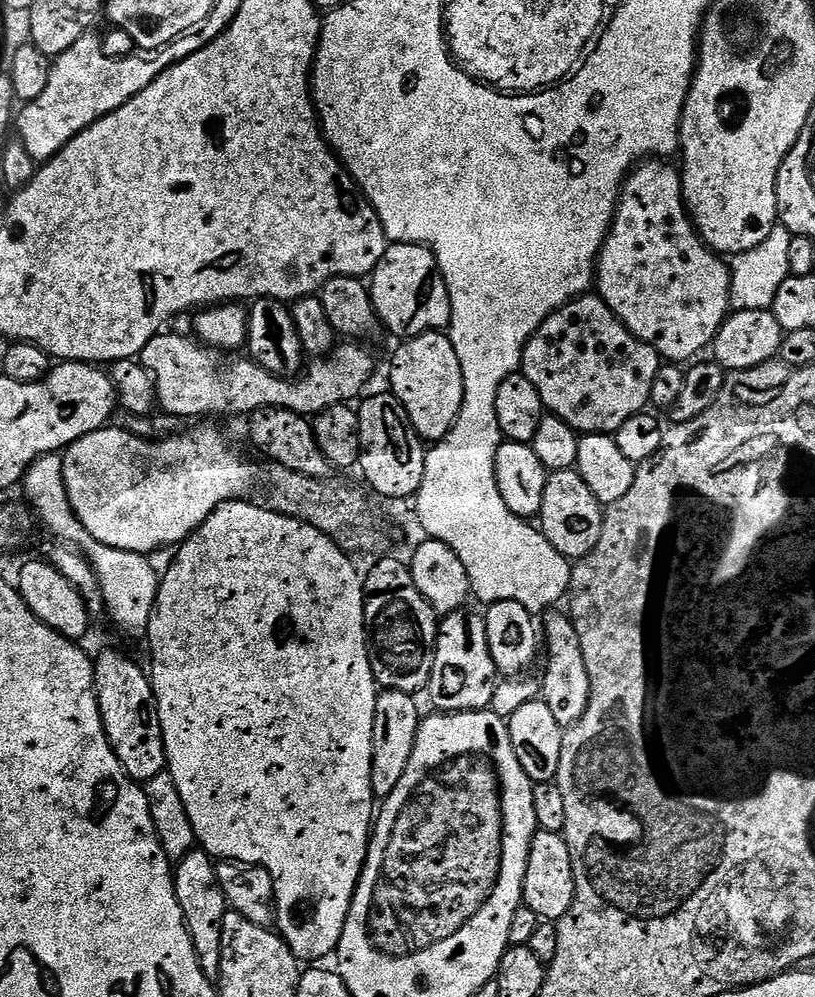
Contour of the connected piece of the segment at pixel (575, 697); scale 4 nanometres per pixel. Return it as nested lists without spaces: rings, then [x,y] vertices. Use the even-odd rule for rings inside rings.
[[[552,610],[543,617],[542,638],[546,643],[546,656],[548,652],[548,665],[544,668],[544,684],[542,680],[542,699],[550,706],[554,719],[560,723],[560,727],[567,730],[580,721],[586,714],[588,703],[592,700],[592,687],[590,686],[590,674],[586,670],[586,658],[582,654],[582,642],[578,638],[578,630],[574,626],[571,615],[560,613],[560,610]]]

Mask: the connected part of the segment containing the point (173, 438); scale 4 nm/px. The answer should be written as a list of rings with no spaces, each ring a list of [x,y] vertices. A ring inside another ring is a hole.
[[[200,422],[197,423],[200,424],[197,428],[189,427],[176,435],[165,435],[163,438],[155,440],[144,440],[142,437],[136,437],[115,426],[105,426],[98,429],[97,432],[91,432],[78,438],[78,442],[65,448],[62,453],[64,481],[70,498],[70,506],[74,510],[74,514],[78,514],[82,526],[86,526],[86,530],[90,530],[90,534],[94,534],[94,538],[98,538],[98,542],[102,542],[106,546],[114,546],[123,552],[153,554],[152,552],[158,551],[159,548],[168,548],[171,544],[173,546],[183,544],[193,532],[198,530],[198,526],[202,526],[202,522],[206,522],[206,518],[210,518],[210,514],[214,514],[214,510],[218,510],[218,506],[222,506],[228,500],[243,500],[251,497],[253,495],[251,492],[256,488],[255,466],[250,461],[244,460],[243,454],[235,448],[237,445],[223,431],[220,433],[214,425],[208,423],[212,422]]]

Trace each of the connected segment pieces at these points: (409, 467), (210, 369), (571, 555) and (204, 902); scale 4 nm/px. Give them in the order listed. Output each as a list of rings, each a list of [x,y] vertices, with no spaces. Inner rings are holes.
[[[384,390],[381,396],[372,396],[364,405],[359,405],[360,413],[360,463],[359,471],[364,471],[368,484],[380,496],[403,502],[408,496],[415,496],[422,486],[424,473],[425,441],[414,430],[402,402]]]
[[[172,330],[161,331],[159,336],[150,338],[138,357],[142,367],[152,373],[156,382],[156,402],[165,417],[208,418],[211,412],[251,414],[260,408],[285,408],[312,418],[335,404],[355,401],[355,396],[371,382],[372,371],[376,368],[371,350],[364,348],[368,346],[360,342],[340,342],[327,358],[313,359],[316,361],[313,364],[311,361],[295,380],[270,374],[243,355],[225,354],[201,344],[191,335],[175,336],[168,331]]]
[[[553,472],[546,482],[546,494],[542,494],[538,527],[550,542],[550,546],[558,550],[558,554],[575,562],[583,556],[588,556],[594,550],[594,546],[598,546],[598,538],[602,538],[604,529],[604,508],[598,502],[598,498],[594,498],[590,486],[586,486],[579,472]]]
[[[193,850],[183,856],[174,868],[174,894],[178,898],[178,906],[182,906],[186,930],[190,934],[190,942],[194,942],[194,954],[198,958],[198,966],[202,966],[202,974],[206,974],[208,980],[219,981],[222,966],[222,922],[230,909],[218,880],[213,857],[203,850]]]

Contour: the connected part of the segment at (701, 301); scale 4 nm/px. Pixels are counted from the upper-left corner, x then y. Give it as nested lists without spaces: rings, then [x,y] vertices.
[[[648,158],[643,162],[637,163],[636,167],[632,169],[631,172],[628,173],[628,179],[624,181],[624,186],[620,190],[620,200],[616,203],[616,217],[612,220],[612,229],[609,230],[607,238],[604,239],[604,245],[602,246],[602,250],[600,251],[599,258],[596,259],[596,279],[594,281],[595,291],[598,293],[601,300],[606,302],[606,306],[610,306],[610,310],[619,318],[621,322],[626,326],[626,330],[630,330],[630,334],[634,334],[634,338],[638,338],[642,342],[646,342],[649,344],[654,351],[659,354],[661,358],[668,362],[685,362],[684,360],[691,361],[693,358],[691,356],[696,356],[700,351],[707,349],[709,345],[711,345],[712,341],[716,339],[716,335],[718,334],[718,330],[724,325],[725,320],[728,319],[730,315],[730,305],[728,303],[728,299],[730,298],[730,278],[732,277],[729,265],[726,263],[725,257],[715,253],[709,248],[708,243],[700,237],[700,231],[696,229],[695,224],[692,222],[692,217],[685,205],[684,202],[684,190],[682,187],[682,176],[678,171],[677,165],[676,168],[672,164],[668,164],[672,162],[665,162],[660,158]]]

